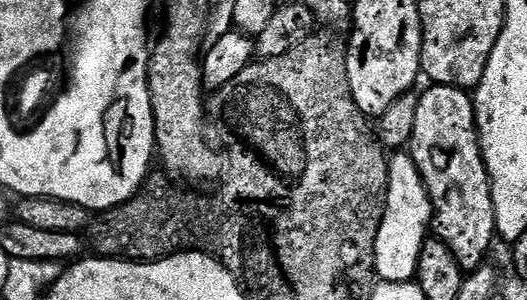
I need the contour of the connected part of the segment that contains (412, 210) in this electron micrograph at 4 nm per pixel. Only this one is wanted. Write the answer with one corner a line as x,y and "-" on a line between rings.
396,154
388,162
388,197
376,239
376,275
383,282
415,281
418,254
432,223
432,200
411,155

